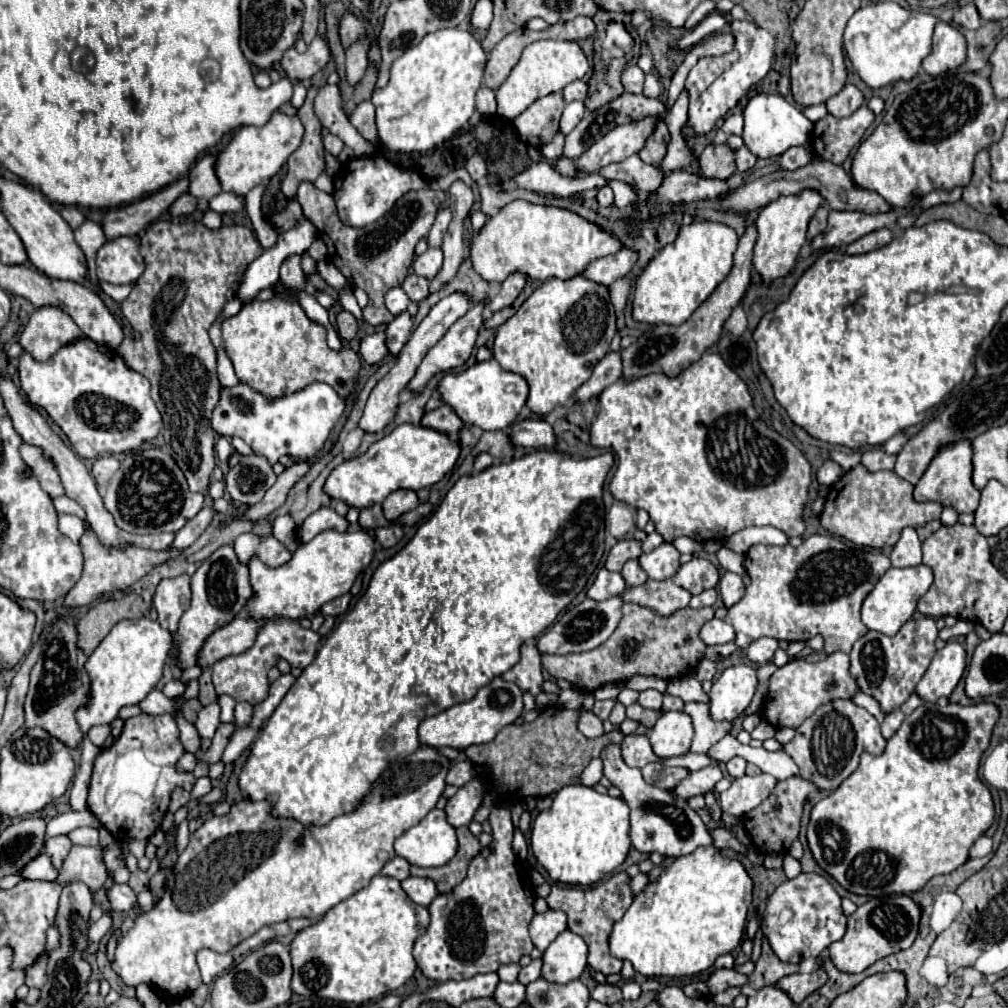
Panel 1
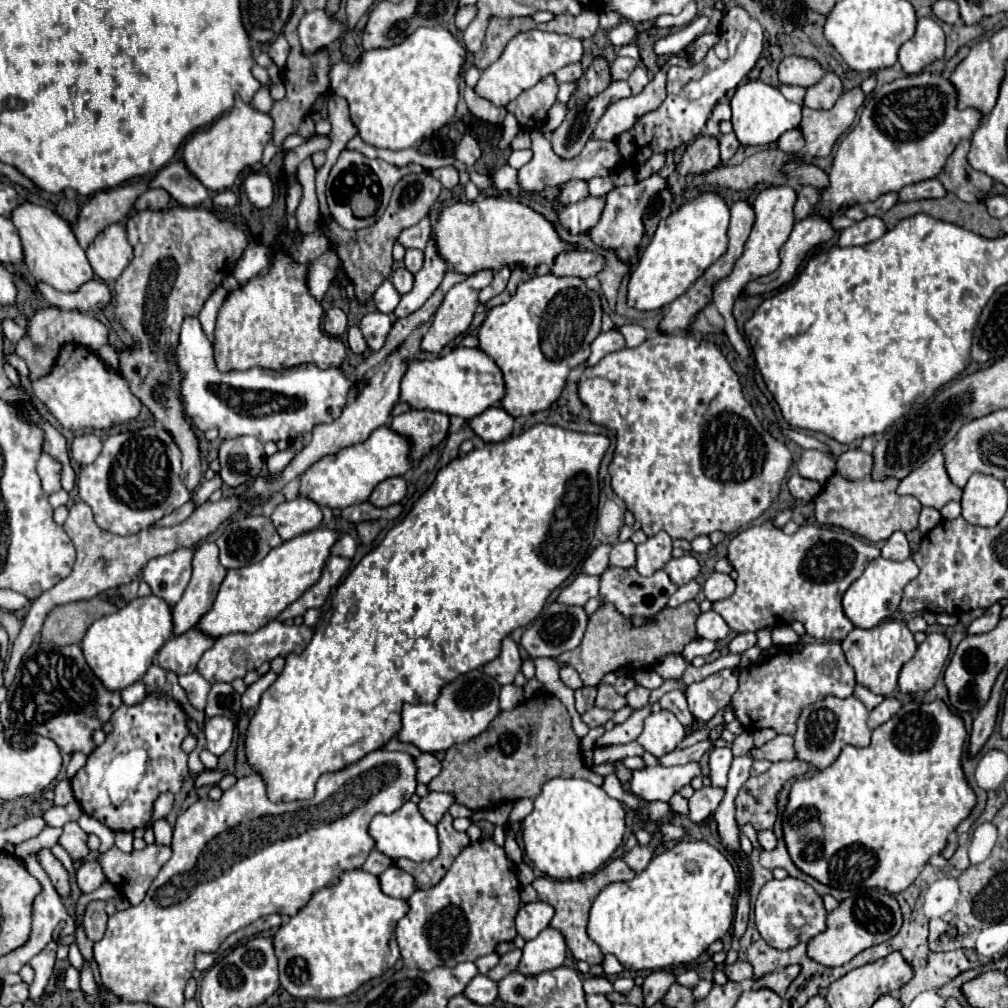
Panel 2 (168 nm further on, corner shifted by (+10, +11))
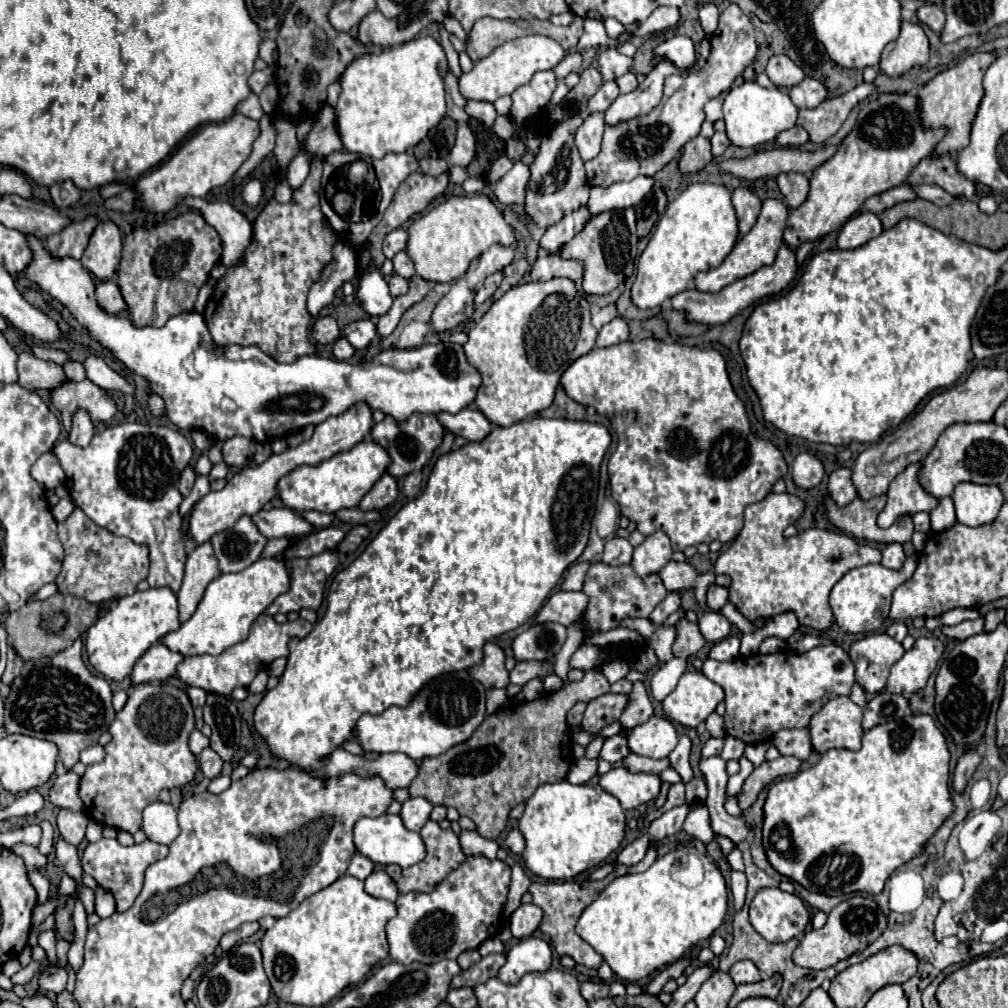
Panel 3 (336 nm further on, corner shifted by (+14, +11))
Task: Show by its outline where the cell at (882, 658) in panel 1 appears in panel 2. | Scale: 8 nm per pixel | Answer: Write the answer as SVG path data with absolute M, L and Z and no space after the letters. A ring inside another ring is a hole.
M886 620L870 630L854 628L842 640L842 650L846 654L848 664L856 672L856 682L866 686L870 692L882 694L882 696L892 696L896 692L900 668L914 656L916 648L918 646L912 638L912 632L908 632L908 626L904 622L896 622L896 620Z

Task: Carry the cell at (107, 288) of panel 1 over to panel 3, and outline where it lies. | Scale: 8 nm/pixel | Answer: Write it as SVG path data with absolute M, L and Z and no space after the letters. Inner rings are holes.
M26 234L26 242L32 250L32 262L26 266L26 276L52 298L62 302L74 314L74 318L90 330L90 336L110 348L120 362L124 362L132 372L144 376L152 384L152 390L162 400L166 400L166 414L172 424L176 424L180 430L204 430L218 442L224 442L232 436L246 436L254 438L256 442L270 442L276 436L286 436L294 430L302 430L308 424L320 424L328 416L338 416L356 402L368 402L370 408L382 410L396 420L406 420L414 412L456 414L470 402L474 402L476 392L482 384L480 372L476 372L476 368L466 360L462 346L452 342L426 344L414 350L390 348L378 354L378 362L362 362L358 366L322 356L302 356L292 364L280 364L254 346L216 346L210 338L204 318L198 312L178 314L170 318L162 328L136 328L130 324L128 316L112 316L98 306L94 298L94 280L78 260L72 260L70 256L52 256L48 248L44 248L46 240L38 238L36 234ZM224 398L236 402L234 412L222 412L220 402Z

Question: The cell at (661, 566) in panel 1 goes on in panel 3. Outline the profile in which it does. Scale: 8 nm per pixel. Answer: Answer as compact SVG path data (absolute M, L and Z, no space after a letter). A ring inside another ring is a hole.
M658 530L658 532L646 536L646 540L634 548L632 568L640 578L644 578L648 574L660 572L670 558L672 558L670 538Z

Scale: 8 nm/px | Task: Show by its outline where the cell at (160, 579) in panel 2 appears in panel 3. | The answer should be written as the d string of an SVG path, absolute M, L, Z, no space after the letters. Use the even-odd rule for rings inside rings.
M134 422L110 426L104 432L94 434L88 448L78 448L68 440L60 440L54 448L54 454L66 472L66 486L70 488L70 496L82 508L82 512L94 524L109 532L130 538L136 544L146 544L150 560L148 584L152 588L170 588L176 594L182 584L186 562L186 544L180 532L182 518L178 514L178 506L182 502L182 494L178 492L178 474L184 466L190 464L192 444L178 430Z

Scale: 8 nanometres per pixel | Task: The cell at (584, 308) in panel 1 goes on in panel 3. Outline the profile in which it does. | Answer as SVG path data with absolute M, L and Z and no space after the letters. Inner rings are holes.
M552 278L552 280L548 280L548 282L528 282L528 284L520 284L520 286L510 288L500 300L496 300L496 302L490 306L490 310L482 316L482 320L474 324L474 328L468 332L468 342L464 344L464 352L466 352L468 362L470 362L472 366L476 366L478 372L482 374L482 386L478 388L478 396L476 396L476 400L474 400L476 406L478 406L480 412L482 412L492 424L496 424L496 426L512 426L512 424L516 424L516 422L520 422L520 420L526 420L528 416L538 414L540 410L544 410L544 408L548 408L548 406L552 404L556 386L560 384L560 378L562 378L562 374L566 372L566 368L568 368L574 360L578 360L580 356L588 354L588 352L594 348L596 334L598 334L598 330L590 324L588 300L586 300L586 296L582 296L582 294L576 290L576 286L574 286L572 280L568 280L568 278Z

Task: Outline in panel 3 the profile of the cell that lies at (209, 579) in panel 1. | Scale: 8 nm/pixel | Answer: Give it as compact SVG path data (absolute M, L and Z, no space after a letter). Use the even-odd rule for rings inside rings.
M210 542L200 544L196 550L188 554L186 560L186 574L182 588L178 592L178 610L180 610L180 624L184 624L194 610L198 608L206 586L220 576L216 556L212 552Z

